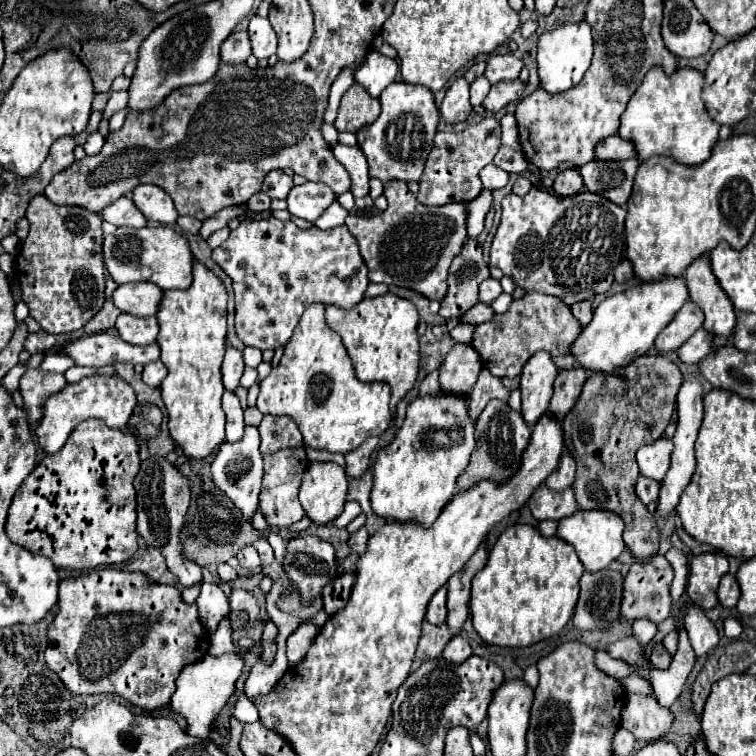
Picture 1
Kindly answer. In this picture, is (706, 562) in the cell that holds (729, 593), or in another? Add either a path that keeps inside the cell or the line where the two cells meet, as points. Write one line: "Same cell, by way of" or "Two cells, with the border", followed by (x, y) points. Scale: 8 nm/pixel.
Two cells, with the border (718, 604), (717, 589), (719, 588), (719, 583), (721, 582), (723, 575), (725, 575), (725, 573), (728, 572)

